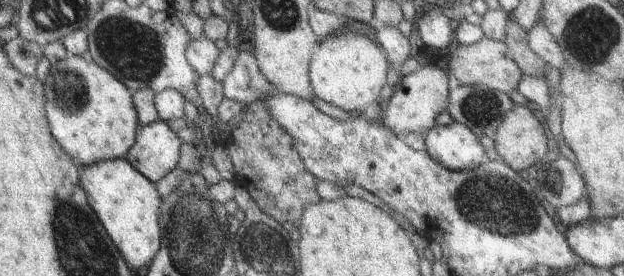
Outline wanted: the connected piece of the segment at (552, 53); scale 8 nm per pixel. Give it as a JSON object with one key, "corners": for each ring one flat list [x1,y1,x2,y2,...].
{"corners":[[540,17,536,19,536,23,527,31,527,42,534,51,538,54,548,65,552,65,554,69,562,72,565,61,562,55,560,45,556,43,555,37,552,37,550,31,546,31,544,23,540,21]]}

